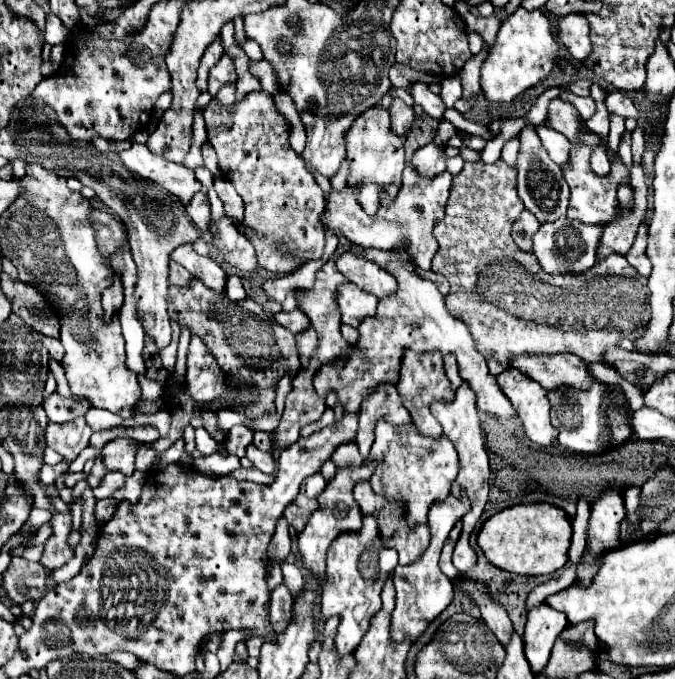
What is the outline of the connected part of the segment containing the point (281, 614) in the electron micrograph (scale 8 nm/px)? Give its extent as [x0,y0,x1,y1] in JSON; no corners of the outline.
[270,583,292,633]

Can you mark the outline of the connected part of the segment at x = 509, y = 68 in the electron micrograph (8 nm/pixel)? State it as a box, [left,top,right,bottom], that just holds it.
[482,7,560,103]

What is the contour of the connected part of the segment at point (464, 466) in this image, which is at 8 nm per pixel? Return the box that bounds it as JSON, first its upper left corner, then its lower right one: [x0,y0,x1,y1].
[432,381,490,573]

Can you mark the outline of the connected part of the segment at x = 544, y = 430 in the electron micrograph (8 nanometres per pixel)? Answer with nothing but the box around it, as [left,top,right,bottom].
[496,367,556,445]

